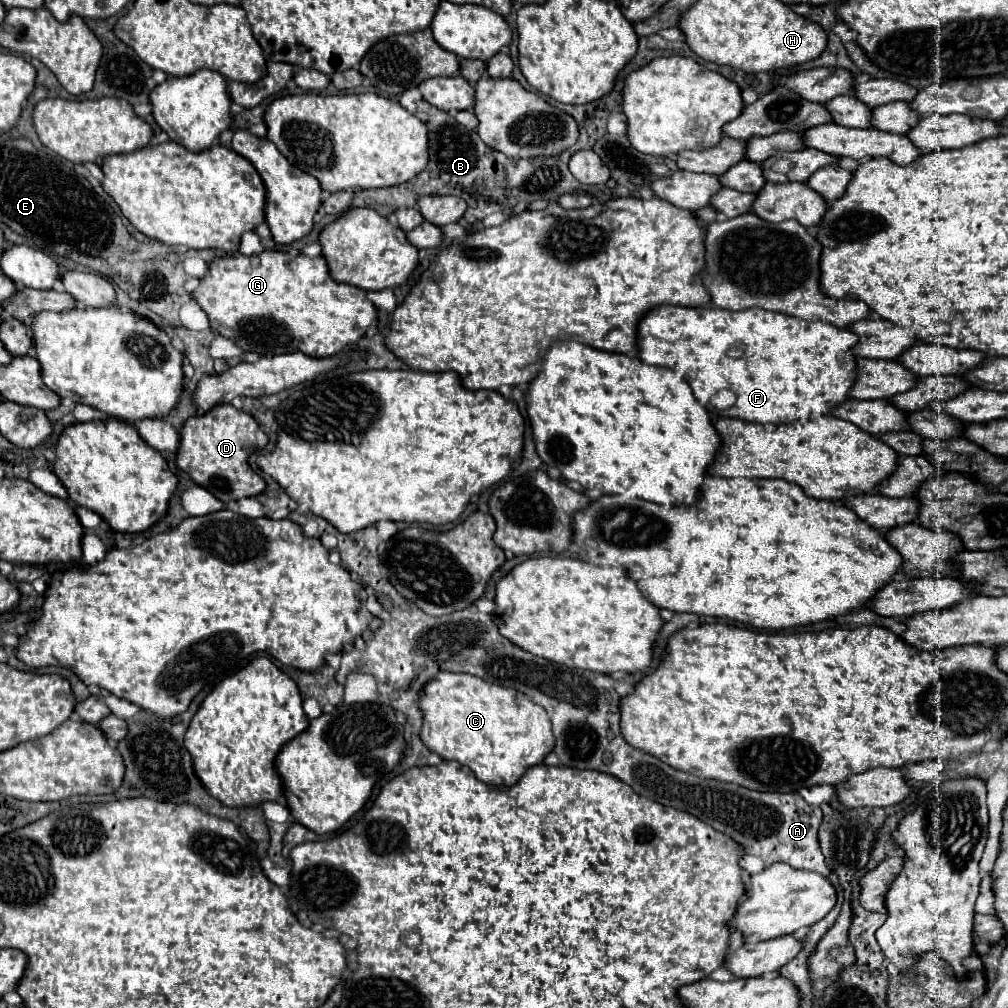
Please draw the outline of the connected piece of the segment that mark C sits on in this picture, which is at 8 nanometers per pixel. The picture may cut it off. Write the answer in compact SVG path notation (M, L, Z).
M438 672L430 682L424 684L418 700L422 712L420 738L430 752L436 752L444 760L456 760L468 766L474 776L490 786L514 784L530 766L542 764L544 756L554 748L552 724L542 706L534 704L526 694L484 682L472 674Z

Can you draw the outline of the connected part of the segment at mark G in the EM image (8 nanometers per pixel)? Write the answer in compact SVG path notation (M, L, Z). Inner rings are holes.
M264 250L256 256L230 254L214 258L208 264L208 272L200 278L198 288L192 292L192 298L208 314L214 332L234 340L244 352L256 352L260 356L290 354L292 350L318 358L336 356L364 338L370 324L376 324L376 308L366 298L366 292L350 284L334 282L322 256L308 258L298 254L296 258L290 258L288 252L280 250Z

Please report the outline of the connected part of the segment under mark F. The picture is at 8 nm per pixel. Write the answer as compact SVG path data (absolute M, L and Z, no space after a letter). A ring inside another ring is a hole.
M664 304L664 306L658 306L658 308L652 308L646 316L642 316L642 320L638 322L638 352L636 356L644 362L644 364L654 364L654 366L664 366L664 368L670 368L672 372L676 372L678 376L686 378L692 386L692 392L696 396L698 402L702 402L706 408L710 406L708 404L708 398L712 394L716 394L718 390L722 388L728 388L736 394L736 404L728 410L716 410L714 414L718 416L728 416L728 418L740 418L740 420L748 420L748 422L758 422L758 424L788 424L792 420L798 420L798 418L810 418L810 416L824 416L824 414L830 414L834 406L838 406L840 402L844 402L848 398L848 392L856 380L856 366L854 366L854 356L852 356L852 346L858 342L858 336L854 336L850 330L846 328L836 328L832 324L826 324L826 322L818 322L818 320L802 320L802 318L792 318L788 314L778 314L778 312L768 312L768 310L762 310L762 308L750 308L750 310L720 310L720 308L710 308L710 306L702 306L702 308L684 308L684 306L670 306L670 304Z

